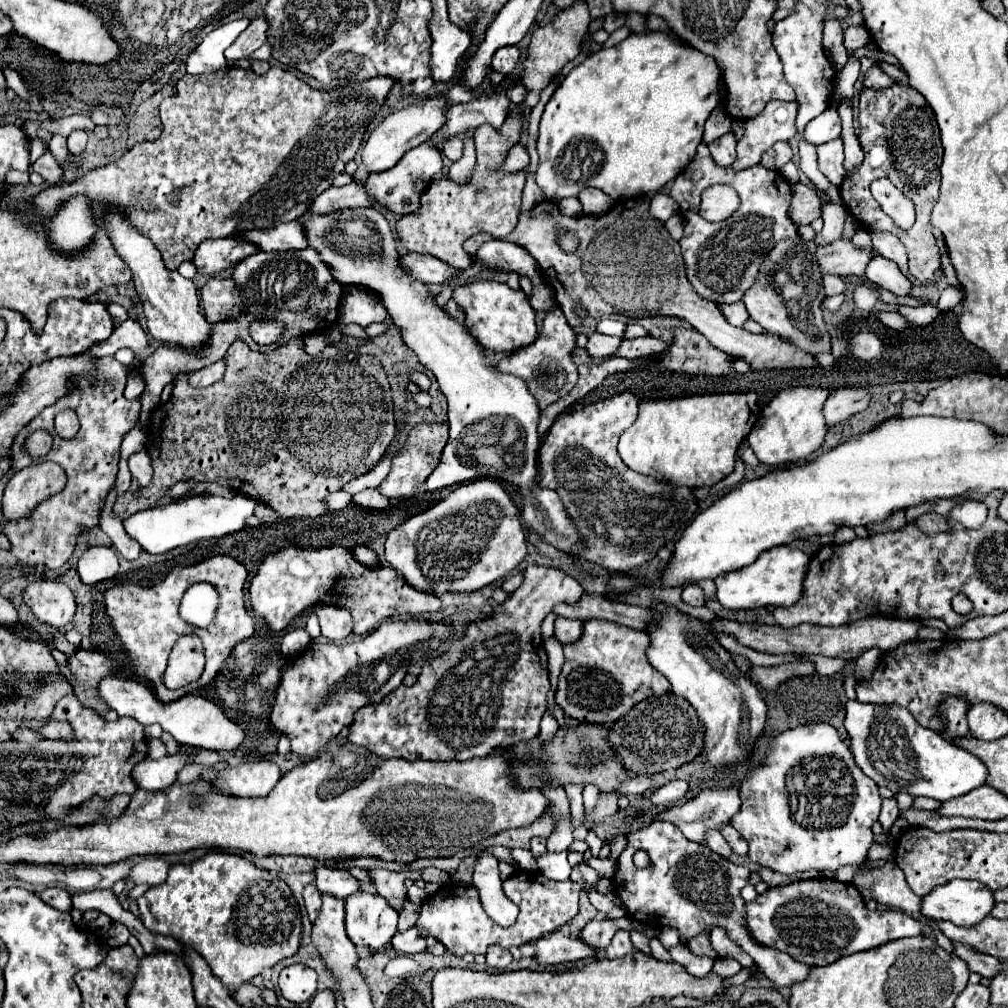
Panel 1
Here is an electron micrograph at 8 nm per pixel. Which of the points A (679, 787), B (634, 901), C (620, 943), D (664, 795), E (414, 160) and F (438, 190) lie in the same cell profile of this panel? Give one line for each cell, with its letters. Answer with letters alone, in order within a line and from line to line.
A D
B
C
E
F

